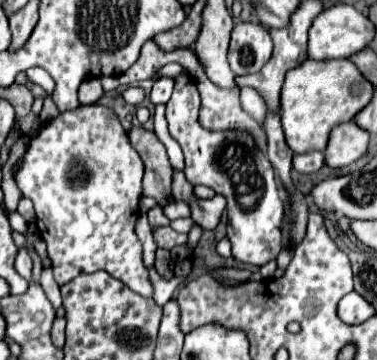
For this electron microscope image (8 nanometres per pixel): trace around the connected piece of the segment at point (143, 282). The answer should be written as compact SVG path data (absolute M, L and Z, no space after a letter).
M99 103L79 105L73 111L59 113L55 119L41 127L39 137L35 137L25 151L23 167L17 173L17 187L35 205L35 225L41 239L47 243L47 255L53 263L53 273L57 285L65 285L77 275L107 271L109 275L123 281L127 287L143 297L151 297L151 283L147 269L143 265L143 247L135 233L135 221L139 217L139 199L143 161L127 139L117 115Z

